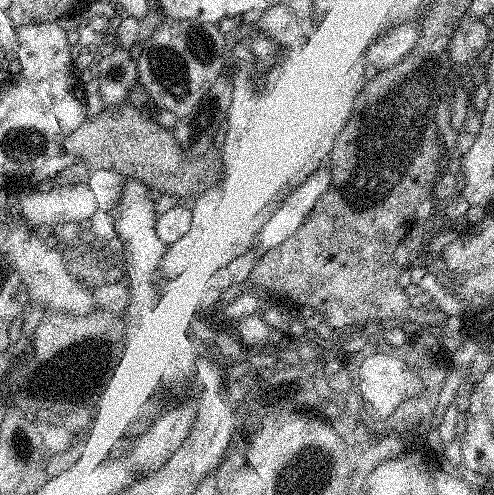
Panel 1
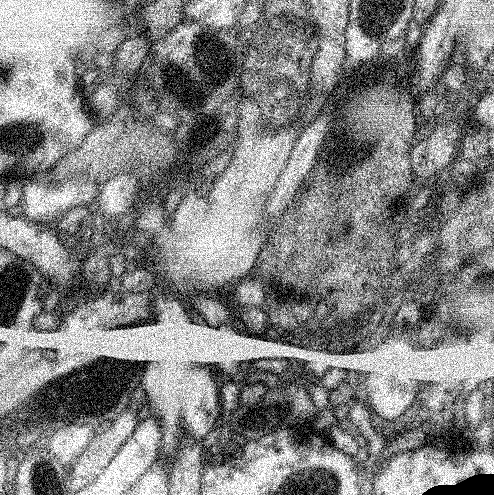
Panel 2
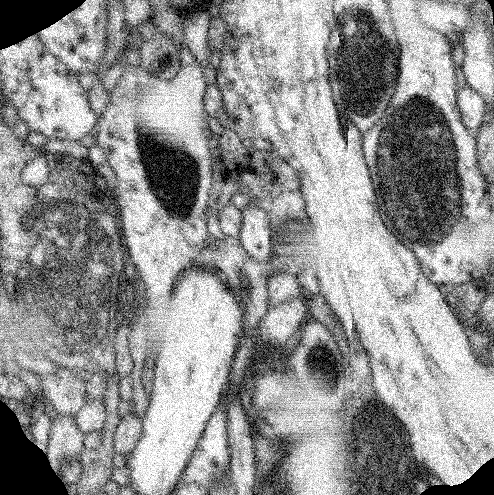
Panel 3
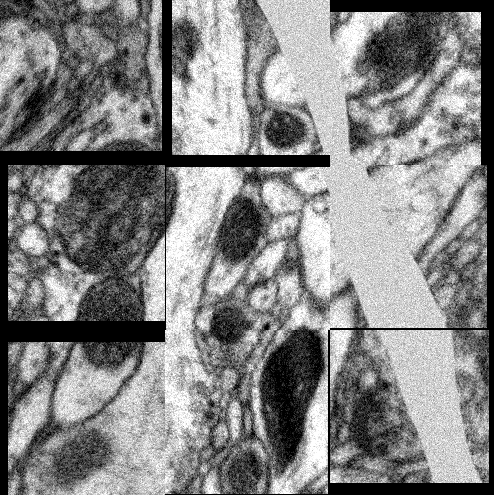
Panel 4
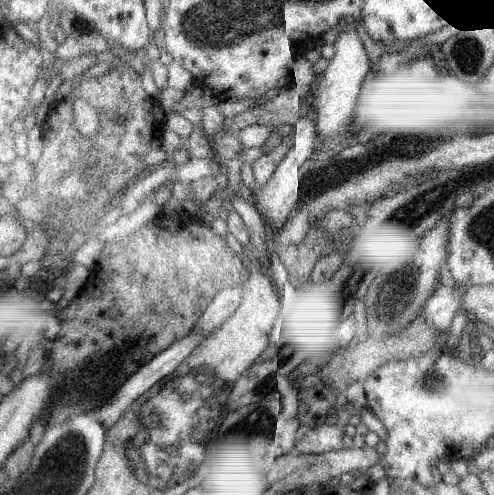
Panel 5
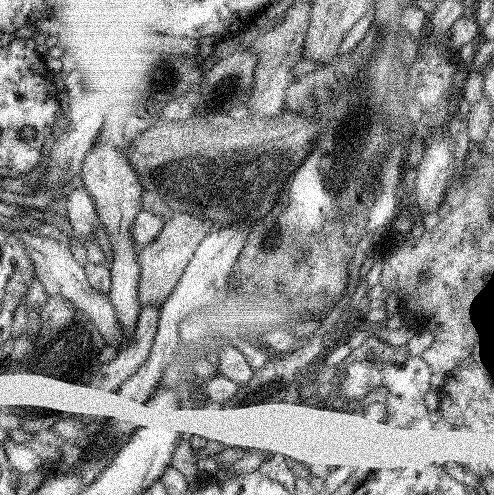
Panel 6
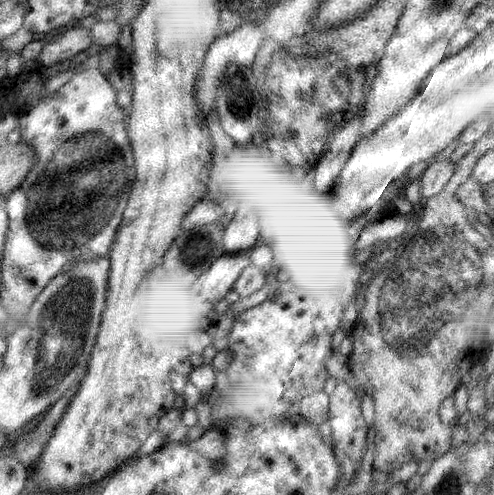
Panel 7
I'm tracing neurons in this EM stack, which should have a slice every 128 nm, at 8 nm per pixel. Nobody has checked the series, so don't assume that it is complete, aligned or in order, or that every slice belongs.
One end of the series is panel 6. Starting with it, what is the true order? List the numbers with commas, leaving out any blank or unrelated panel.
6, 1, 2, 5, 7, 3, 4

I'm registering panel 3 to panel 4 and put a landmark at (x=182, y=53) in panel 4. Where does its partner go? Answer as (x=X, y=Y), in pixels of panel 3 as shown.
(x=442, y=362)

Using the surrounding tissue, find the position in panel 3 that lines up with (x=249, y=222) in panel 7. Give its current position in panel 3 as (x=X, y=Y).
(x=273, y=259)

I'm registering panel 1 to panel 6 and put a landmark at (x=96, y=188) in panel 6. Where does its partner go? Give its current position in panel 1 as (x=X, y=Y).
(x=113, y=196)

